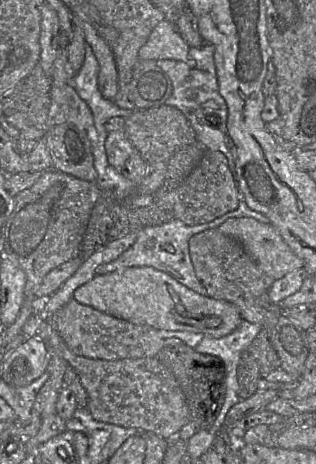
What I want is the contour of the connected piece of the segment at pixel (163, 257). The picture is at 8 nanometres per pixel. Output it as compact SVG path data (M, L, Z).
M239 192L239 202L237 208L210 222L198 225L187 225L181 220L174 218L158 226L146 226L142 228L138 232L138 237L135 243L130 248L123 252L114 261L98 266L95 273L96 275L104 275L129 267L150 266L169 274L190 290L206 296L206 288L197 278L191 261L189 240L192 236L204 230L219 227L227 219L232 217L252 217L259 222L270 223L270 220L265 215L250 209Z

